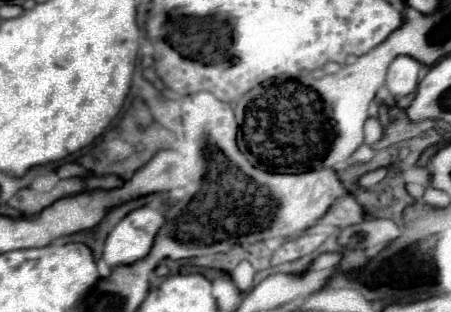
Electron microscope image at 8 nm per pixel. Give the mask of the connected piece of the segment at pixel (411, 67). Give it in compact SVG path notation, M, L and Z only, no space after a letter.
M398 56L386 76L386 88L394 98L408 96L416 90L418 84L418 72L420 72L420 62L410 58L410 56Z

